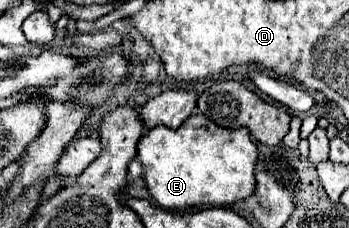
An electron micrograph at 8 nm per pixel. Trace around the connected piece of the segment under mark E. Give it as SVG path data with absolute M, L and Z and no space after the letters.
M192 114L178 130L156 126L140 142L136 158L144 166L144 180L152 198L168 210L208 208L232 204L254 192L256 146L246 128L218 128L206 116Z

